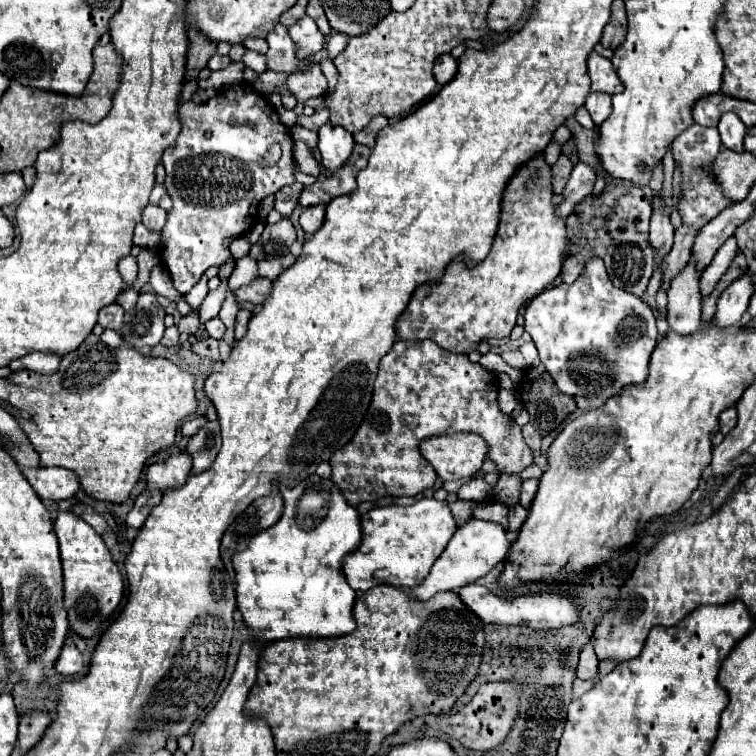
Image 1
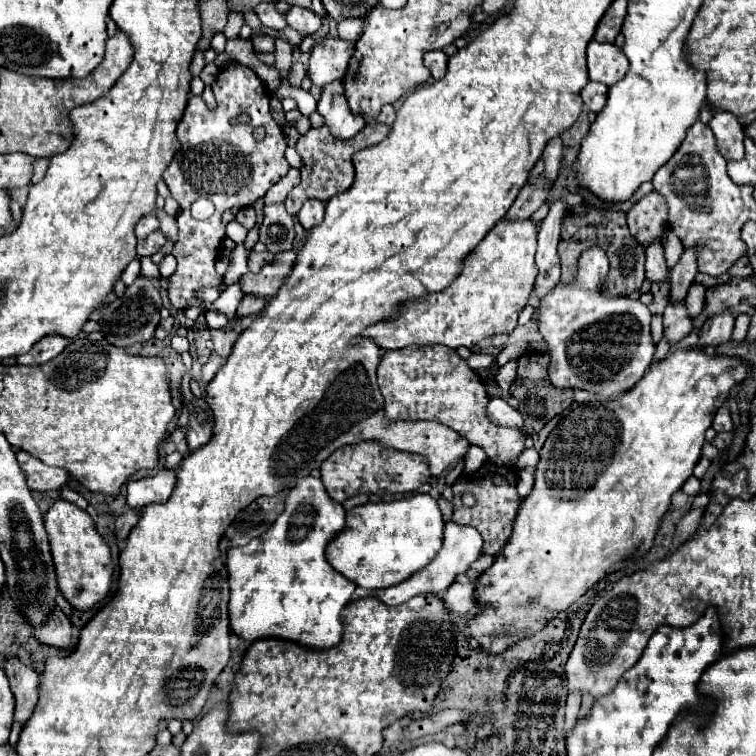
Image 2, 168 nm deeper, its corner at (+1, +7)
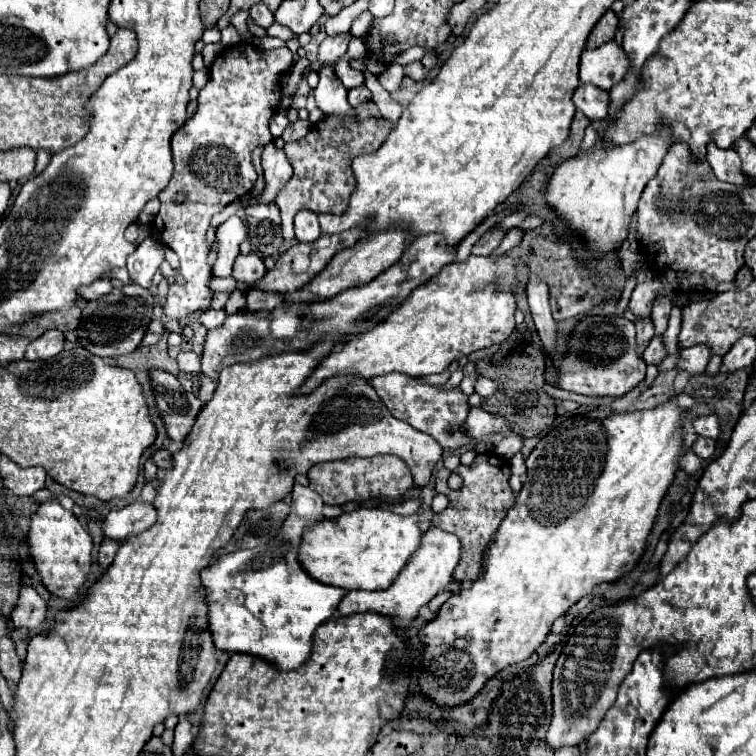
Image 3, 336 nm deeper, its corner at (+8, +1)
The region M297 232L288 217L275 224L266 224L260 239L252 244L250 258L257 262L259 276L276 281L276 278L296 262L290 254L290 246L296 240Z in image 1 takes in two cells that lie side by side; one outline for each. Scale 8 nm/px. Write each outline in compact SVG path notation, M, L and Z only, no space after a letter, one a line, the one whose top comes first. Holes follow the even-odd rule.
M288 217L275 224L267 223L260 239L251 245L249 256L255 262L269 258L280 258L290 252L290 246L296 240L296 235L297 232Z
M288 253L280 258L269 258L257 262L259 276L268 278L268 280L276 281L276 278L284 272L287 268L290 268L294 262L296 262L296 256Z

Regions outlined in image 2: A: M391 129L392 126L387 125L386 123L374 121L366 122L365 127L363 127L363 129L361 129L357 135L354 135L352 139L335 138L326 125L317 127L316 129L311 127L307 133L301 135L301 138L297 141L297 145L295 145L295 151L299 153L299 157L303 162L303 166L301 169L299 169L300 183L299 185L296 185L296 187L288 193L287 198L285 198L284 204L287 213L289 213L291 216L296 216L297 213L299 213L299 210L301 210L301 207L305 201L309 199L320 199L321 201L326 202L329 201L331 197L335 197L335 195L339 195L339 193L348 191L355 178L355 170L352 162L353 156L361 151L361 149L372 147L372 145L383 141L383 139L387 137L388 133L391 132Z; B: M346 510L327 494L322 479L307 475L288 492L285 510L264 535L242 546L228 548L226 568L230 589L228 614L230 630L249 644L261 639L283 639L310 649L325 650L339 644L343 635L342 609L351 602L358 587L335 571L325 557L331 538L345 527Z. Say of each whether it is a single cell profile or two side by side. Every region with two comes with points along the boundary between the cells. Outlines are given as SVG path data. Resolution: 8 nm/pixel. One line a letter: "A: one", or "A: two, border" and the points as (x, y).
A: one
B: one

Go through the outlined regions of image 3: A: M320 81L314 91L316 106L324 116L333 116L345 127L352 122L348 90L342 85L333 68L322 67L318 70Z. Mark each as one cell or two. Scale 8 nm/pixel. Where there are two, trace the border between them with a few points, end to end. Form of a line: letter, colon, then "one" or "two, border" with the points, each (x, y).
A: one

